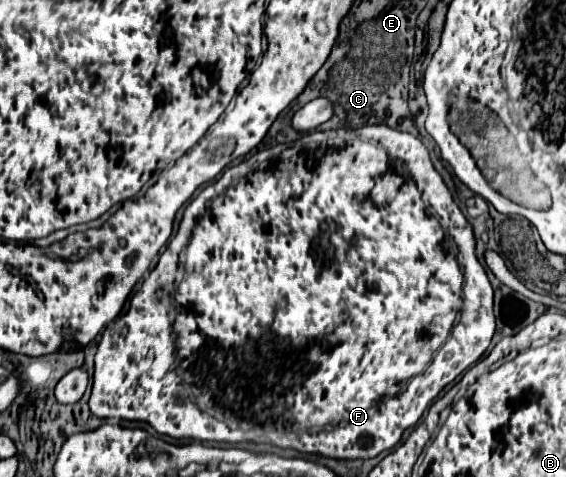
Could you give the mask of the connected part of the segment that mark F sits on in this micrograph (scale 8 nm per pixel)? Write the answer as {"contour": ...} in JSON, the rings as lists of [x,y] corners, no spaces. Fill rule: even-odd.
{"contour":[[[365,125],[365,127],[359,127],[359,129],[345,129],[345,127],[341,127],[341,129],[331,129],[331,131],[311,131],[311,133],[305,133],[305,135],[301,135],[301,137],[299,137],[299,139],[295,139],[295,141],[291,141],[291,143],[281,143],[281,145],[275,145],[275,147],[267,147],[267,149],[263,149],[263,151],[257,151],[257,153],[255,153],[255,155],[251,155],[251,157],[249,157],[249,159],[243,159],[243,161],[241,161],[241,163],[237,163],[237,165],[233,165],[233,167],[229,167],[229,169],[227,169],[227,171],[225,171],[225,173],[223,173],[223,175],[221,175],[221,178],[220,178],[220,179],[219,179],[219,181],[217,181],[217,183],[213,183],[213,185],[209,185],[209,187],[207,187],[207,189],[205,189],[205,191],[201,191],[201,192],[200,192],[200,193],[199,193],[199,194],[198,194],[198,196],[197,196],[197,197],[196,197],[196,199],[195,199],[195,198],[193,198],[193,199],[192,199],[192,201],[190,201],[190,203],[189,203],[189,204],[188,204],[188,206],[187,206],[187,207],[186,207],[186,209],[185,209],[185,211],[184,211],[184,214],[183,214],[183,217],[182,217],[182,219],[181,219],[181,221],[180,221],[180,224],[179,224],[179,228],[178,228],[178,231],[177,231],[177,233],[176,233],[176,235],[175,235],[175,237],[173,237],[173,238],[172,238],[172,239],[171,239],[171,240],[170,240],[170,242],[169,242],[169,243],[168,243],[168,245],[167,245],[167,248],[166,248],[166,250],[165,250],[165,251],[164,251],[164,252],[163,252],[163,253],[162,253],[162,254],[161,254],[161,255],[160,255],[160,256],[159,256],[159,261],[158,261],[158,263],[157,263],[157,265],[156,265],[156,267],[155,267],[155,268],[154,268],[154,269],[153,269],[153,270],[152,270],[152,271],[151,271],[151,273],[149,273],[149,277],[147,277],[147,279],[145,279],[145,281],[143,281],[143,285],[141,285],[141,289],[139,289],[139,291],[137,291],[137,293],[135,293],[135,297],[133,297],[133,299],[131,299],[131,305],[129,305],[129,311],[127,311],[127,313],[125,313],[125,315],[121,315],[121,317],[117,317],[117,319],[115,319],[115,321],[113,321],[113,323],[111,323],[111,325],[109,325],[109,327],[107,327],[107,329],[105,329],[105,333],[103,333],[103,339],[101,339],[101,343],[99,343],[99,347],[97,347],[97,353],[95,353],[95,375],[93,375],[93,391],[91,391],[91,399],[89,399],[89,409],[91,409],[91,413],[93,413],[93,415],[95,415],[95,417],[99,417],[99,419],[125,419],[125,421],[145,421],[145,423],[149,423],[149,425],[151,425],[151,427],[153,427],[153,429],[155,429],[155,431],[157,431],[157,433],[161,433],[161,435],[169,435],[169,437],[173,437],[173,439],[195,439],[195,441],[217,441],[217,443],[241,443],[241,441],[253,441],[253,443],[269,443],[269,445],[275,445],[275,447],[279,447],[279,449],[295,449],[295,451],[299,451],[299,453],[309,453],[309,455],[323,455],[323,457],[329,457],[329,459],[349,459],[349,461],[355,461],[355,459],[371,459],[371,457],[377,457],[377,455],[379,455],[379,453],[383,453],[383,451],[389,451],[389,449],[391,449],[391,447],[395,447],[395,445],[397,445],[397,443],[399,443],[399,439],[401,439],[401,435],[403,435],[403,431],[405,431],[405,429],[409,429],[409,427],[413,427],[413,425],[415,425],[415,423],[417,423],[417,421],[419,421],[419,417],[421,417],[421,415],[423,415],[423,411],[425,411],[425,407],[427,407],[427,405],[431,405],[431,403],[433,403],[433,401],[435,401],[435,397],[437,397],[437,395],[439,395],[439,391],[441,391],[441,389],[443,389],[443,387],[445,387],[445,385],[449,385],[449,383],[451,383],[451,381],[455,381],[455,379],[457,379],[457,377],[459,377],[459,375],[461,375],[461,373],[463,373],[463,371],[465,371],[465,369],[467,369],[467,367],[469,367],[469,365],[473,365],[473,363],[475,363],[475,361],[477,361],[477,359],[479,359],[479,357],[481,357],[481,355],[483,355],[483,353],[485,353],[485,351],[487,351],[487,347],[489,347],[489,343],[491,343],[491,337],[493,337],[493,333],[495,333],[495,313],[493,313],[493,287],[491,287],[491,283],[489,283],[489,279],[487,279],[487,273],[485,273],[485,267],[483,267],[483,265],[481,265],[481,263],[479,263],[479,259],[477,259],[477,255],[475,255],[475,235],[473,235],[473,227],[471,227],[471,223],[469,223],[469,221],[467,221],[467,219],[465,219],[465,217],[463,217],[463,213],[461,213],[461,209],[459,209],[459,207],[457,207],[457,205],[455,205],[455,201],[453,201],[453,197],[451,197],[451,193],[449,193],[449,189],[447,189],[447,185],[445,185],[445,183],[443,183],[443,179],[441,179],[441,175],[439,175],[439,173],[437,173],[437,171],[435,171],[435,167],[433,167],[433,163],[431,163],[431,157],[430,157],[430,151],[429,151],[429,150],[428,150],[428,149],[427,149],[427,148],[425,148],[425,145],[423,145],[423,143],[421,143],[421,139],[420,139],[420,136],[419,136],[419,137],[416,137],[416,136],[414,136],[414,135],[412,135],[412,134],[410,134],[410,133],[408,133],[408,132],[402,132],[402,131],[399,131],[399,130],[396,130],[396,129],[391,129],[391,127],[387,127],[387,125]],[[184,249],[185,249],[185,265],[183,265],[183,277],[181,277],[181,281],[179,281],[179,283],[177,283],[177,287],[175,287],[175,293],[173,293],[173,281],[177,281],[177,264],[178,264],[178,259],[179,259],[179,255],[180,255],[180,253],[181,253],[181,252],[182,252],[182,251],[183,251],[183,250],[184,250]],[[459,249],[461,249],[461,265],[465,265],[465,309],[461,309],[461,307],[463,307],[463,299],[461,299],[461,287],[463,287],[463,271],[461,271],[461,265],[459,265],[459,261],[457,261],[457,253],[459,253]],[[173,307],[175,307],[175,311],[177,311],[177,313],[175,313],[175,319],[173,319],[173,325],[171,325],[171,313],[169,313],[169,311],[173,311]],[[457,311],[461,311],[461,321],[457,321],[457,329],[453,329],[453,325],[455,325],[455,319],[457,319]],[[173,331],[175,331],[175,335],[177,335],[177,339],[175,339],[175,343],[173,343],[173,341],[171,341],[171,333],[173,333]]]}

